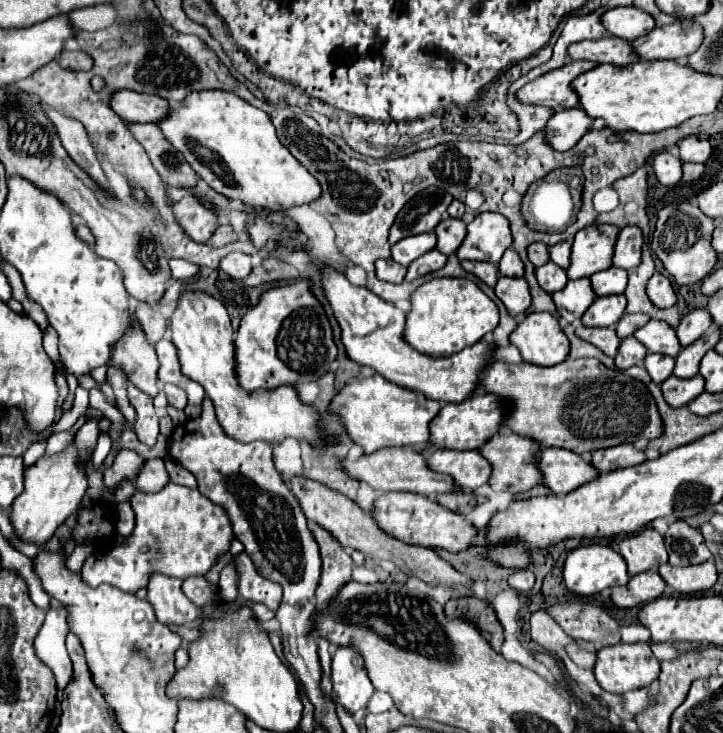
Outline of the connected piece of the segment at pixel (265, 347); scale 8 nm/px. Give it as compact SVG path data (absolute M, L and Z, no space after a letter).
M309 279L267 289L259 297L259 303L241 317L235 337L235 359L239 383L247 391L317 381L331 369L335 357L337 345L333 341L333 329L325 307L311 291Z

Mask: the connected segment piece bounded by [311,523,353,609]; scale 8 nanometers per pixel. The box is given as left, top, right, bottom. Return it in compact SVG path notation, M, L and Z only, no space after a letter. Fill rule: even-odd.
M313 523L311 533L321 547L321 559L323 559L321 583L319 583L317 595L315 595L317 597L317 609L323 609L331 599L337 597L341 587L345 587L351 581L353 559L339 545L339 541L329 531L325 531L323 527Z

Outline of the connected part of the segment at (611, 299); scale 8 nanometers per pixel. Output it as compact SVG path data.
M625 295L599 297L597 303L593 303L589 311L585 311L581 321L587 327L609 327L621 319L621 315L625 313L625 307L627 307Z

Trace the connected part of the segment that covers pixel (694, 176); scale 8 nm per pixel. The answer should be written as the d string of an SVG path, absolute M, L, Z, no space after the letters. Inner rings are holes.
M683 163L683 181L697 181L705 173L705 165L701 163Z

